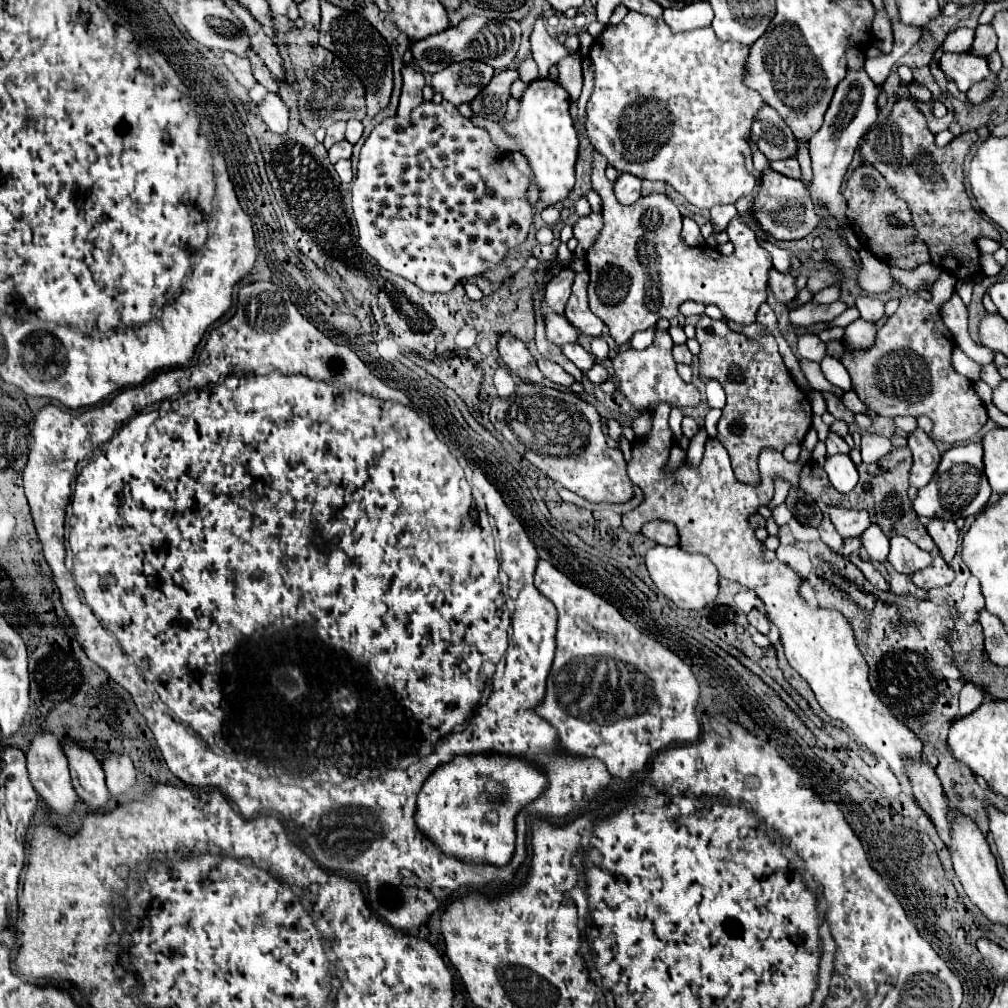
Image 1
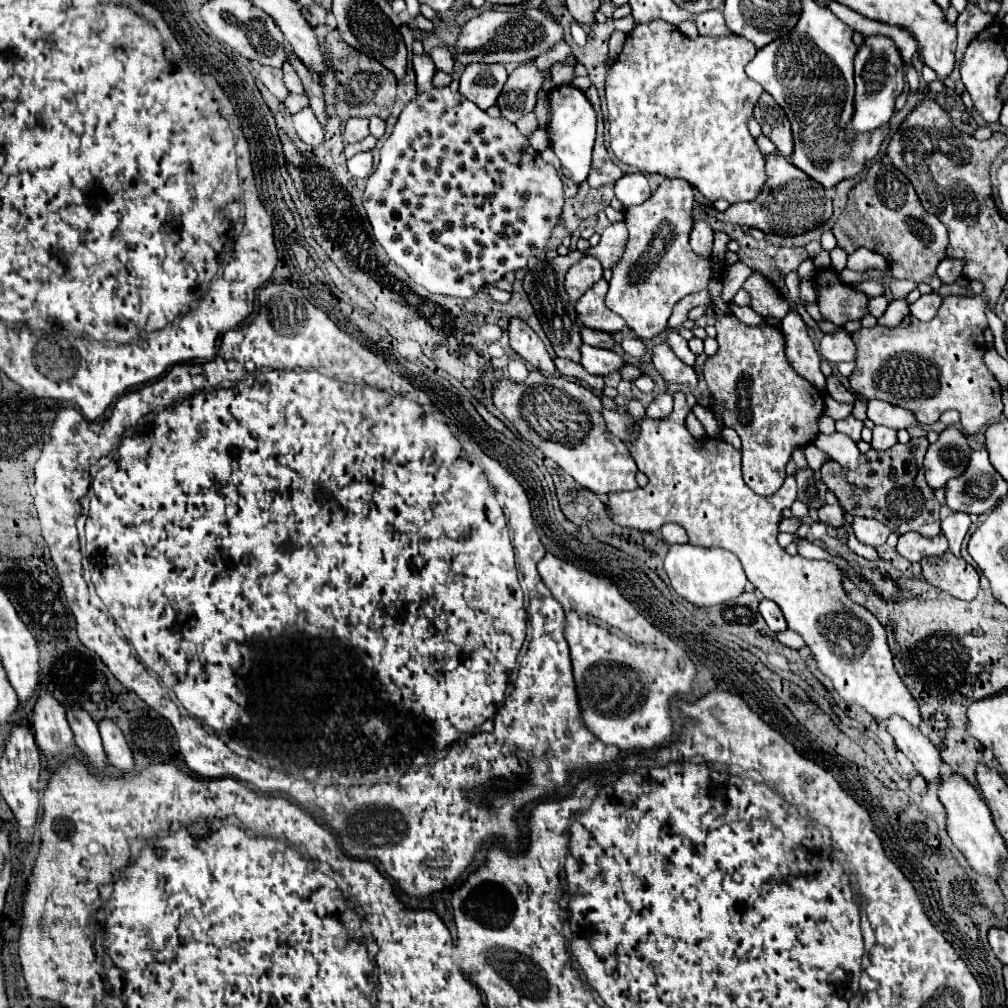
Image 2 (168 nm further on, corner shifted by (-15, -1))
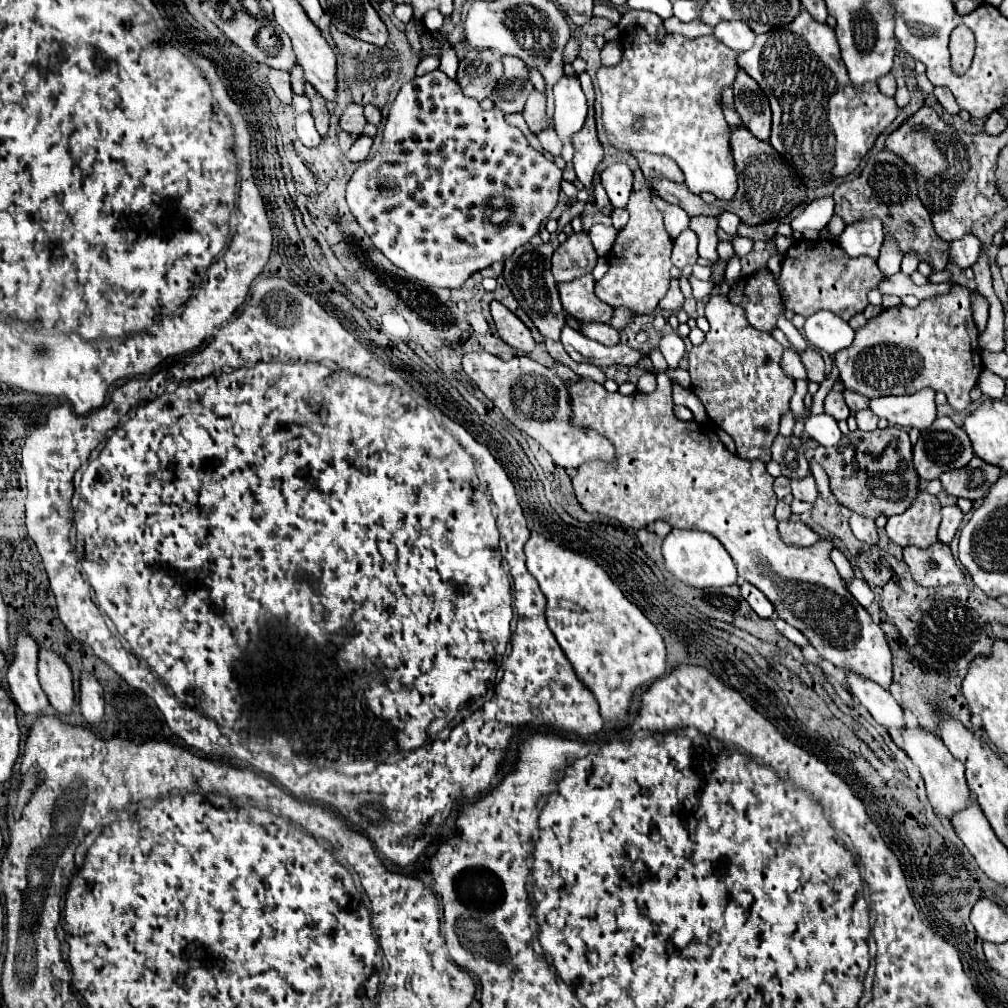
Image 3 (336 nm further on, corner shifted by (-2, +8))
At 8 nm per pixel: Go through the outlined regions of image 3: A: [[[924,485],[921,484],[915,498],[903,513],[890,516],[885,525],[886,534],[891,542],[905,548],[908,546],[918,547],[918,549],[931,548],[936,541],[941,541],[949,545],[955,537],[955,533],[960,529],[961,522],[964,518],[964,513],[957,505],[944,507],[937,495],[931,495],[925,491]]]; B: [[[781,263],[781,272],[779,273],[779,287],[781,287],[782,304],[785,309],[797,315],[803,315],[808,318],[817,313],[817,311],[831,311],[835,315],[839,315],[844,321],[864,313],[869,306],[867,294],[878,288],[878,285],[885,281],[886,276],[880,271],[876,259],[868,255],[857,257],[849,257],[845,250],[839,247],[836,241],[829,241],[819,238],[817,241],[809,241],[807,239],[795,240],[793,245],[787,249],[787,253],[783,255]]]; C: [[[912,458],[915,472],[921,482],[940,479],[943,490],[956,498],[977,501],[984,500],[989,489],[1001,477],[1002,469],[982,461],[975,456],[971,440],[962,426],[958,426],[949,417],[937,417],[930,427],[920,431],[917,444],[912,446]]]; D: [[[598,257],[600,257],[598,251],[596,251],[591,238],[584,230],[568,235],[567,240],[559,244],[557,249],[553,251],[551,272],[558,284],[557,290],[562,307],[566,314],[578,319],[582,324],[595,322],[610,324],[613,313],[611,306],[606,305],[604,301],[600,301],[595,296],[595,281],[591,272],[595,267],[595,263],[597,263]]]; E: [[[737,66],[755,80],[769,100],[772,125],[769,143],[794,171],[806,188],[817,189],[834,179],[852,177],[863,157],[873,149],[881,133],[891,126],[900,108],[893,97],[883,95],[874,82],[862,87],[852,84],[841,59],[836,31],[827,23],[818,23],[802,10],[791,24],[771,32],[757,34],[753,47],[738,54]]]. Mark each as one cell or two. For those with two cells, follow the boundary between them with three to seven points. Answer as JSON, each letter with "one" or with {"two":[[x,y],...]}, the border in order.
{"A":{"two":[[943,506],[937,529],[938,540]]},"B":"one","C":{"two":[[974,455],[962,467],[943,472],[939,476],[940,478]]},"D":{"two":[[590,274],[588,273],[571,280],[564,280],[558,284]]},"E":"one"}

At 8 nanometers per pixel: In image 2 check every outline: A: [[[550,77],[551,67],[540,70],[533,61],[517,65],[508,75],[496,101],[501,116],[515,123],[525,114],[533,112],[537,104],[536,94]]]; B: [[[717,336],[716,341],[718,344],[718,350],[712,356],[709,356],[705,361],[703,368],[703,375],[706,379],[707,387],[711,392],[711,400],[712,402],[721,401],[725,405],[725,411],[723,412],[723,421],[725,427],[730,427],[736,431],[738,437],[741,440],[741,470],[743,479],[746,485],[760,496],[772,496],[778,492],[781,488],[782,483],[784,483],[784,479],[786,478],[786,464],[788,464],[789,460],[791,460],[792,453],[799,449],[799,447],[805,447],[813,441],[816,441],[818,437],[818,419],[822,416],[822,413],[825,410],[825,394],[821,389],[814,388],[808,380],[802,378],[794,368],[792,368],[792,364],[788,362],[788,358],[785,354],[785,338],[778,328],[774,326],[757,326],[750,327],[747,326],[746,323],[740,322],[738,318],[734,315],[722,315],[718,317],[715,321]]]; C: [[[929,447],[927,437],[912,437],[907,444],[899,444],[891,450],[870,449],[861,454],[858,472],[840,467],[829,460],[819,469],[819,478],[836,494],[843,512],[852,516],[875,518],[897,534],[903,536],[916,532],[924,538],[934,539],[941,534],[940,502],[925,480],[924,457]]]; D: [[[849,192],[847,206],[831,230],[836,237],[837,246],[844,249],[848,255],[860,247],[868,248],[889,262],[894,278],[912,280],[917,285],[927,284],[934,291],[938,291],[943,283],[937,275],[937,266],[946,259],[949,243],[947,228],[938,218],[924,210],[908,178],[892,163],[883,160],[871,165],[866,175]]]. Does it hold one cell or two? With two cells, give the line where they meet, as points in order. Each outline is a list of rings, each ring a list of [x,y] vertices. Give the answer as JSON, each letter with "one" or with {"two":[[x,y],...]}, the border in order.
{"A":"one","B":"one","C":"one","D":"one"}

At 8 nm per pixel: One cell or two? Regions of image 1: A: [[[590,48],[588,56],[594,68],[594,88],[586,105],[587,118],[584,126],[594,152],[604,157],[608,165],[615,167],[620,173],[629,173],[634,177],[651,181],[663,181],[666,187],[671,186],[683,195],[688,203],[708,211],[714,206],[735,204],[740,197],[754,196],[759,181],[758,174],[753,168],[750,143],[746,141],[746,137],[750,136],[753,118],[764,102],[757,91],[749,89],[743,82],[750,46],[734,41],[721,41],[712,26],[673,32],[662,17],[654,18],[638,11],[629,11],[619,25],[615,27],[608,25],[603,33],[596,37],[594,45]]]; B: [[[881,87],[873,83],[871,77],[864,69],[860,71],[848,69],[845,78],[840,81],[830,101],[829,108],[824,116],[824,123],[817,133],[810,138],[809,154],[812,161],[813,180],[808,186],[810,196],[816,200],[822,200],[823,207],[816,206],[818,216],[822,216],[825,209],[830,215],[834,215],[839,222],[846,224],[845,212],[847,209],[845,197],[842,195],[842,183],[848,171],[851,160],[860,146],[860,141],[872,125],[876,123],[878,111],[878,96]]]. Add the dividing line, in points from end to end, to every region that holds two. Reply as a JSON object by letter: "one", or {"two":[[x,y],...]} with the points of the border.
{"A":"one","B":"one"}

